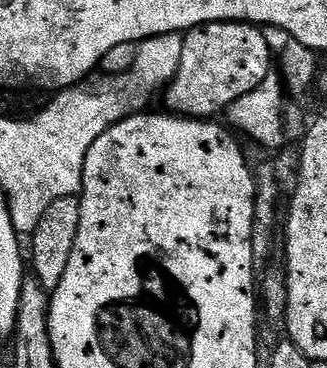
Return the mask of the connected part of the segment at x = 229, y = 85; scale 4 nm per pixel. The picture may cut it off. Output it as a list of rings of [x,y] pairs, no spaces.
[[[210,22],[204,26],[195,26],[183,34],[181,64],[175,73],[175,79],[165,87],[167,94],[166,109],[176,116],[185,118],[214,119],[222,115],[227,107],[241,100],[253,88],[273,72],[273,55],[260,27],[249,22]]]

